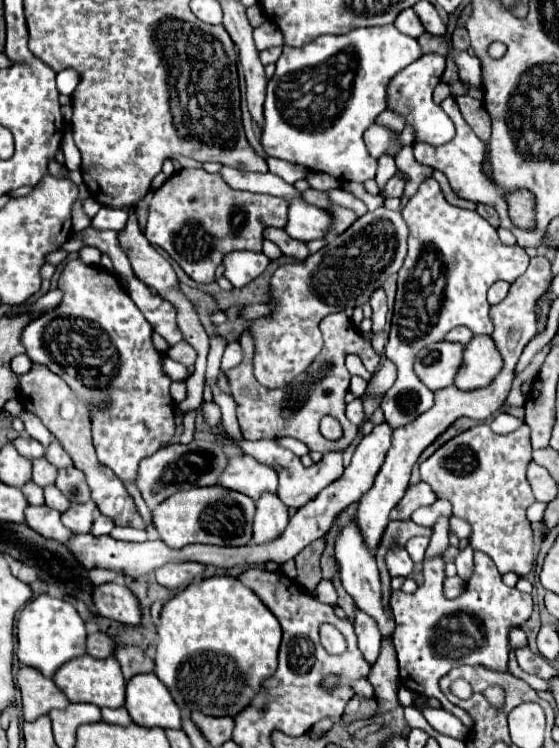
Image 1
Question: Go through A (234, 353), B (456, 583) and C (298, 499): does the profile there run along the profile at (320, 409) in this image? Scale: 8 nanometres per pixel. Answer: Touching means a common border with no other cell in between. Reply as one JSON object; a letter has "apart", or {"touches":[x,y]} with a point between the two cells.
{"A":{"touches":[241,358]},"B":"apart","C":{"touches":[259,438]}}

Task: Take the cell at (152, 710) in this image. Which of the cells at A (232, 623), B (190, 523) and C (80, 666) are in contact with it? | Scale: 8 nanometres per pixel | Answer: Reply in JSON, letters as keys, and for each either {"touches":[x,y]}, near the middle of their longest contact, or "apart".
{"A":{"touches":[169,692]},"B":"apart","C":{"touches":[124,692]}}

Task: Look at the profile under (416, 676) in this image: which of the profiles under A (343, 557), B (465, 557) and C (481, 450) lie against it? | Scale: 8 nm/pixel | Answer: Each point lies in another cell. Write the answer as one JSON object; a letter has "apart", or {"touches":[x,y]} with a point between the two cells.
{"A":{"touches":[395,625]},"B":{"touches":[473,566]},"C":{"touches":[491,559]}}

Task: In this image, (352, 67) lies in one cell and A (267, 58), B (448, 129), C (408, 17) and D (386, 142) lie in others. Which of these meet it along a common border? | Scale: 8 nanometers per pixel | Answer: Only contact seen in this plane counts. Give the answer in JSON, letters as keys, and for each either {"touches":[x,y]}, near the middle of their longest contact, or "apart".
{"A":{"touches":[280,55]},"B":{"touches":[397,75]},"C":{"touches":[403,32]},"D":{"touches":[366,145]}}

